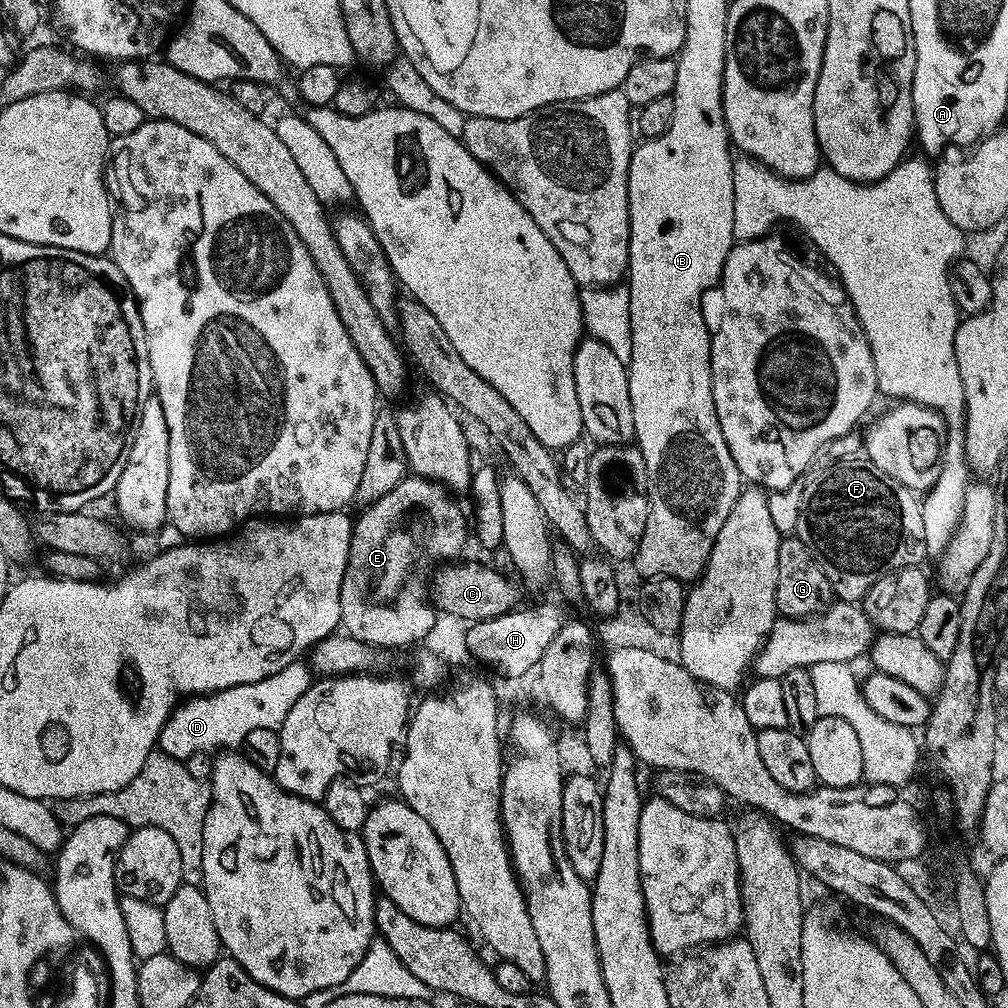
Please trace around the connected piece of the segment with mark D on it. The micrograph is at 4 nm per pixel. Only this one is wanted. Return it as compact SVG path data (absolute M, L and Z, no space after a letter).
M297 662L258 682L246 682L221 692L181 699L170 714L166 726L162 726L159 751L175 760L187 762L190 754L239 749L250 730L279 730L282 722L286 722L286 714L290 714L294 702L298 702L298 698L302 698L302 694L306 694L313 683L314 676L309 665Z

